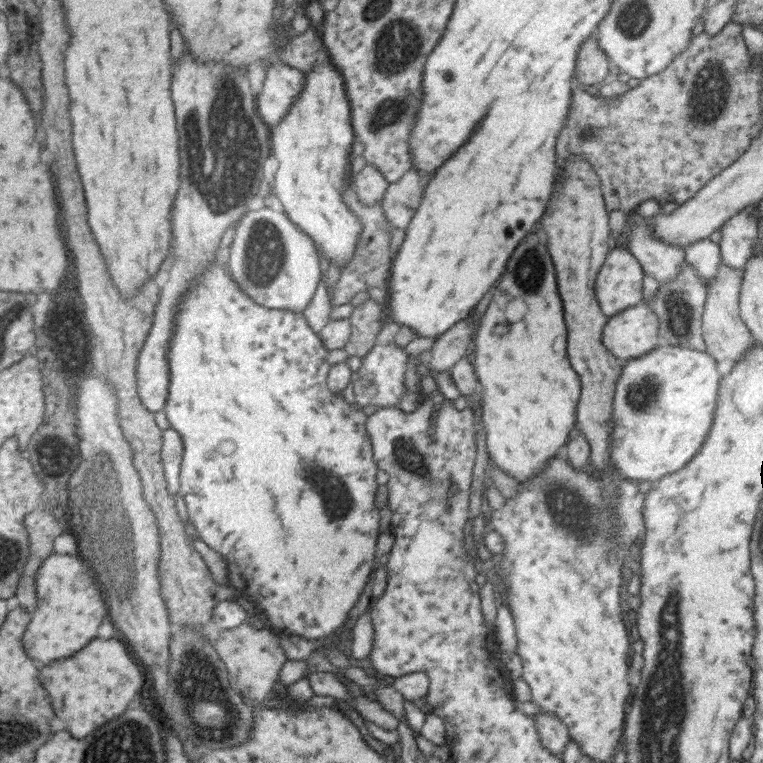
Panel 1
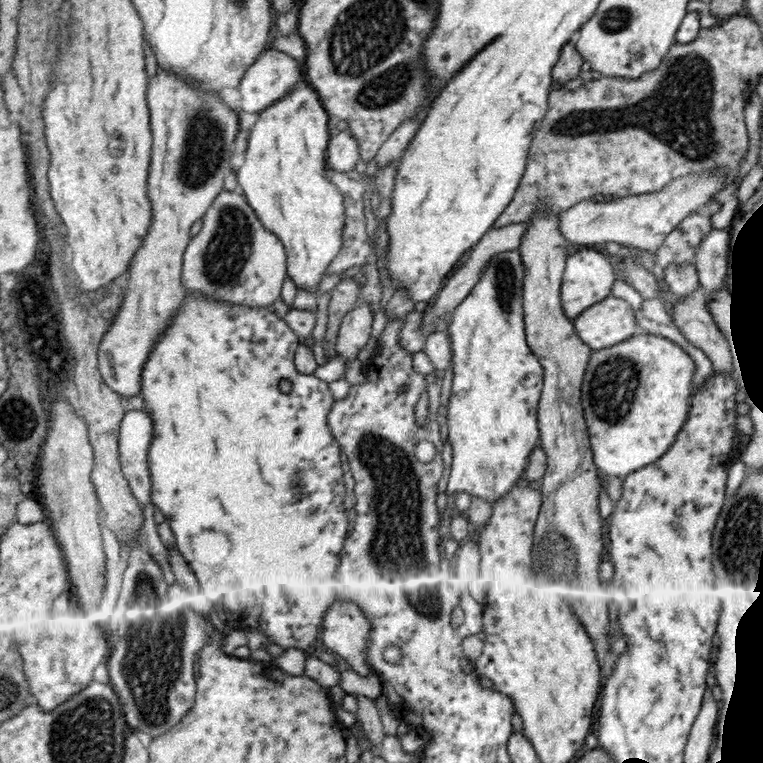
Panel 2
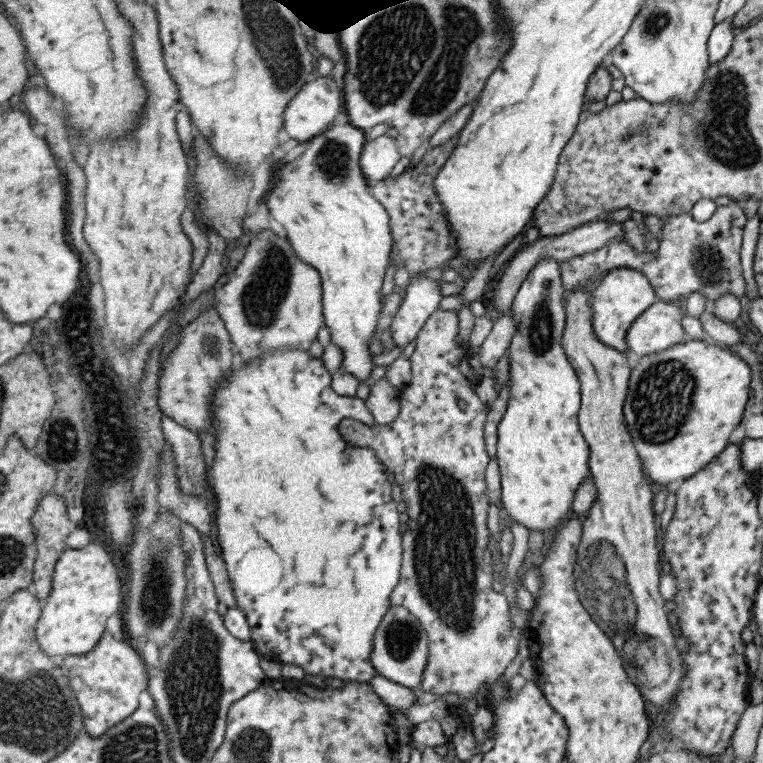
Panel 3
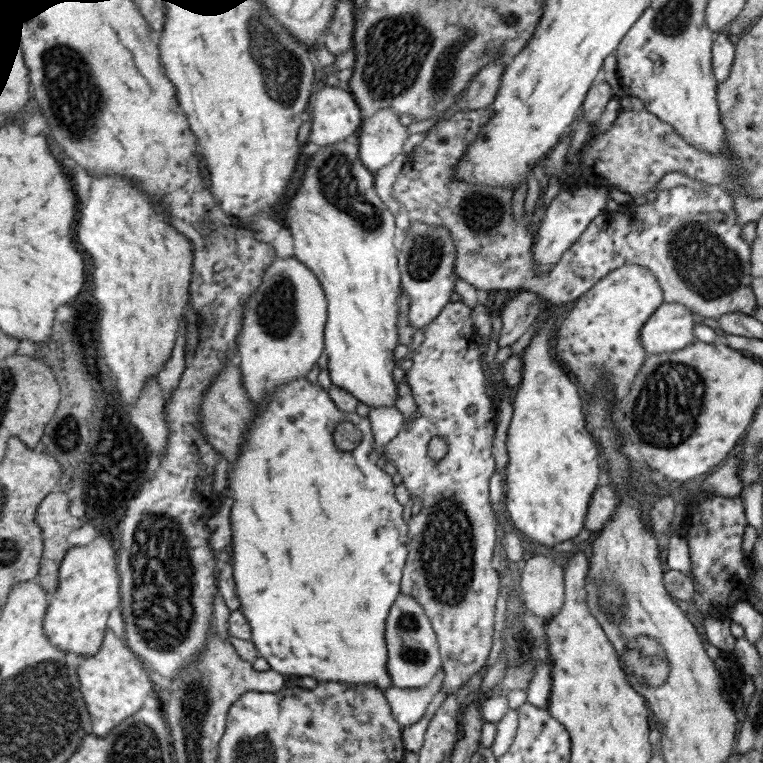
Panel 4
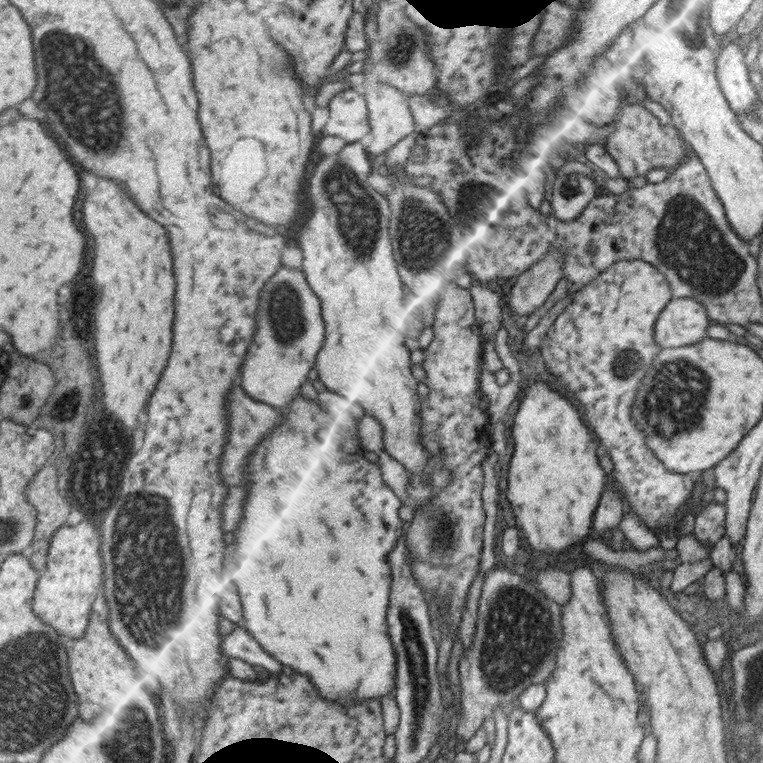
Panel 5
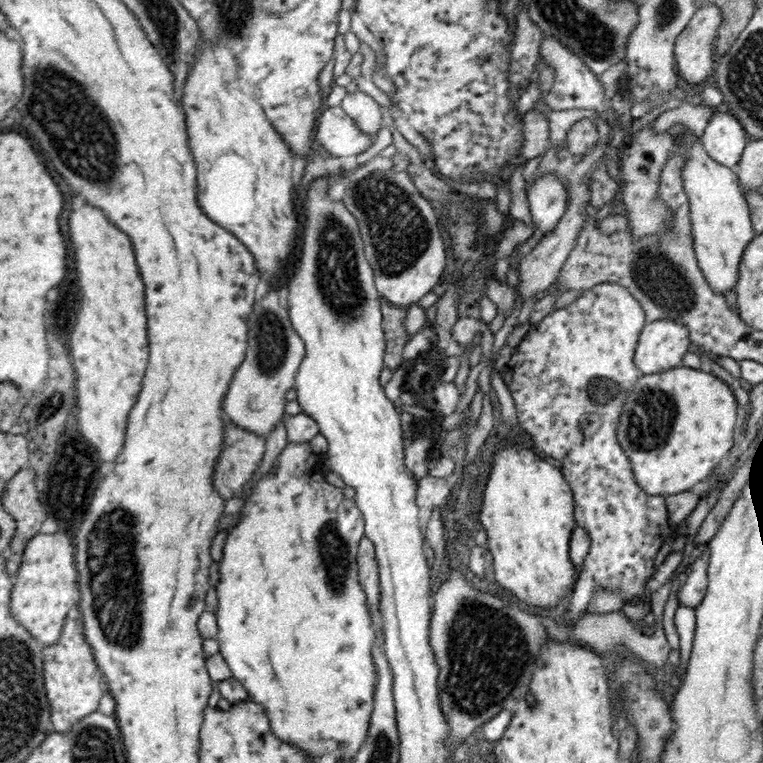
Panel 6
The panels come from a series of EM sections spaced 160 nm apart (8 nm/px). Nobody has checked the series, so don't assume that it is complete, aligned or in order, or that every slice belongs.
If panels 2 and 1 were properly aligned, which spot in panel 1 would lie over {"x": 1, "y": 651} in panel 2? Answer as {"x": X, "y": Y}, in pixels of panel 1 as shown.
{"x": 41, "y": 681}

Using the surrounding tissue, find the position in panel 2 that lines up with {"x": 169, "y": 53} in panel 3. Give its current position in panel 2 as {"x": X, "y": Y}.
{"x": 141, "y": 29}

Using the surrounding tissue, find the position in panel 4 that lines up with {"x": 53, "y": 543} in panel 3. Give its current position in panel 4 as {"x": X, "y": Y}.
{"x": 53, "y": 543}

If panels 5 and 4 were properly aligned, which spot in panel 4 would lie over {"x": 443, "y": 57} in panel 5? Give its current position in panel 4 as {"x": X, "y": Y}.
{"x": 441, "y": 63}

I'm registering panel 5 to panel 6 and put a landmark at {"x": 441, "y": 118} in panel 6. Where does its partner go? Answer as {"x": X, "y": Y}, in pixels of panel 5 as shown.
{"x": 463, "y": 104}

